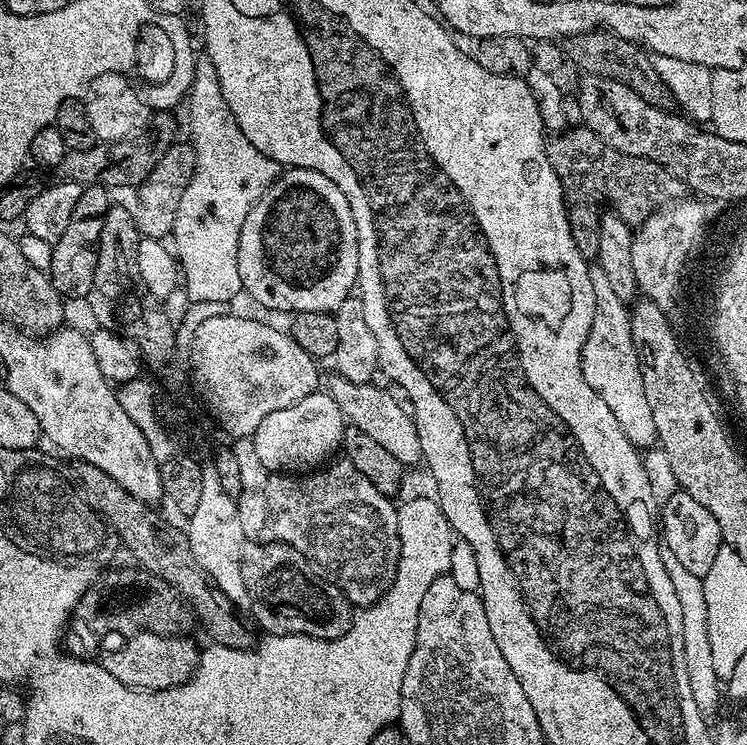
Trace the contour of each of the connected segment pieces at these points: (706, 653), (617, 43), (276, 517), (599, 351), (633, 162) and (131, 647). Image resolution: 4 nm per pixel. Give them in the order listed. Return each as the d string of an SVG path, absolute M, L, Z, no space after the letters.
M661 547L662 566L666 566L666 574L670 574L670 582L674 582L674 590L678 593L678 602L682 602L682 654L686 657L686 675L690 682L690 690L694 690L694 702L698 702L698 710L702 718L709 722L717 719L716 711L722 708L722 682L714 671L714 657L710 647L710 629L706 619L706 590L702 577L690 574L682 562L678 562L673 551Z
M597 30L581 36L569 36L563 41L562 47L565 57L571 63L573 60L581 68L581 73L622 82L622 86L630 86L630 90L634 90L638 98L646 98L650 106L667 109L673 107L672 92L666 86L666 82L660 80L653 57L634 41L618 38L612 32Z
M251 439L237 440L238 467L242 474L242 494L237 499L239 517L245 538L252 544L288 544L298 550L317 570L324 573L333 584L344 591L344 596L354 606L367 606L378 602L388 593L396 577L400 557L398 538L398 508L391 499L383 496L347 458L337 459L319 470L307 474L271 472L258 459Z
M593 263L588 269L590 286L594 286L596 309L594 322L590 326L590 334L582 346L580 361L582 374L590 387L600 395L602 402L614 410L614 418L618 418L618 426L622 426L622 434L630 438L630 442L638 450L647 450L657 443L654 414L650 414L650 402L646 402L646 390L642 384L642 370L638 362L638 350L634 346L634 338L630 330L629 305L618 294L614 294L614 286L606 279L606 270Z
M569 126L563 132L553 135L546 144L548 157L558 174L558 178L564 187L564 204L568 207L568 221L570 222L570 234L574 234L574 242L578 250L584 255L585 260L592 262L596 258L596 238L598 235L598 211L596 204L605 200L611 211L617 212L624 221L633 226L643 224L644 219L652 213L673 202L679 201L685 195L684 183L670 175L658 162L650 162L646 158L638 158L630 154L622 154L614 150L598 134L594 134L583 126Z
M137 632L129 635L124 645L117 652L112 652L102 660L104 668L118 678L128 688L138 688L146 692L161 692L167 688L178 688L184 685L196 673L202 653L196 649L187 635L164 635L156 632Z

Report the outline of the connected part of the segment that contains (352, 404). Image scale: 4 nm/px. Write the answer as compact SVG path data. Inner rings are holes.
M339 374L333 375L333 380L326 384L328 395L338 402L345 421L351 427L363 430L370 434L374 442L380 443L387 452L394 454L398 462L405 466L420 464L422 460L422 446L418 438L415 419L403 403L399 404L384 388L379 388L379 383L359 384L342 378ZM404 407L404 408L403 408Z

